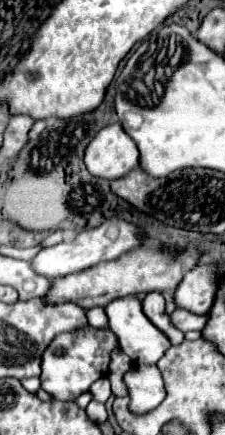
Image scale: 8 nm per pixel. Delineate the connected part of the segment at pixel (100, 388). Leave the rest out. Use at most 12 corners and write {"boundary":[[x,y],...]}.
{"boundary":[[108,377],[90,387],[94,401],[106,403],[112,395]]}

